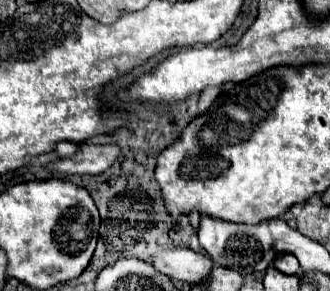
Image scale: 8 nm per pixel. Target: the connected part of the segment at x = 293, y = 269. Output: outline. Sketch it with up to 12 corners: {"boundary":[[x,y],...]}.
{"boundary":[[289,253],[273,261],[285,275],[297,275],[301,269],[297,257]]}

